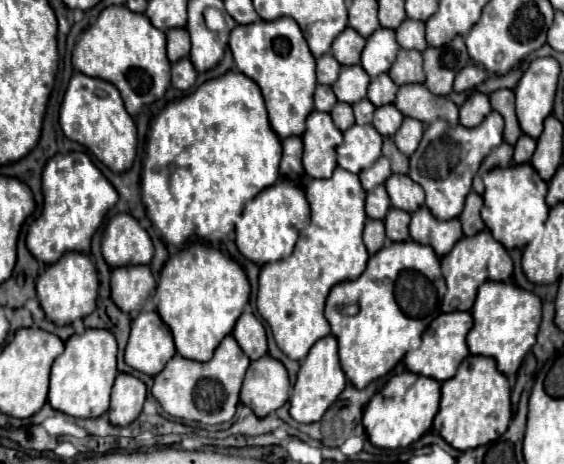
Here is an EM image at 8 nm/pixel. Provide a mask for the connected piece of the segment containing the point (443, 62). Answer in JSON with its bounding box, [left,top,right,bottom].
[424,36,470,96]

